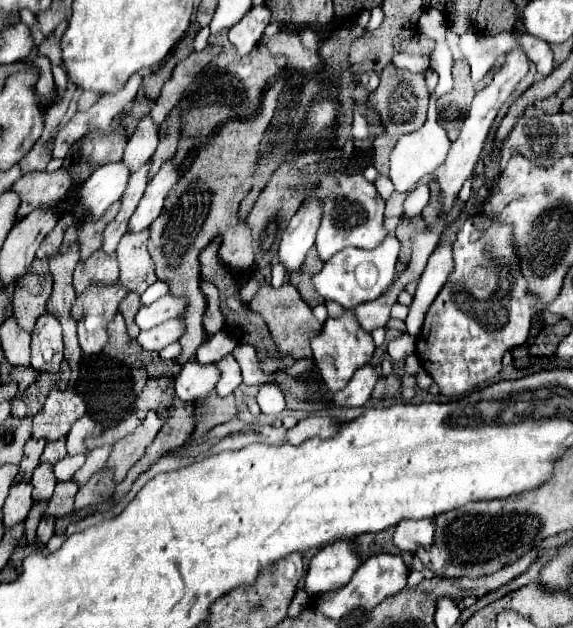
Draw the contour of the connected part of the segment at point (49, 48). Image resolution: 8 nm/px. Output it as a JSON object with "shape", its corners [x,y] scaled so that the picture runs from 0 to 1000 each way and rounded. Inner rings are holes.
{"shape":[[[105,35],[98,41],[98,48],[91,51],[91,57],[80,57],[73,64],[73,70],[66,73],[66,86],[80,89],[91,102],[105,102],[108,99],[108,80],[105,80],[105,61],[112,54],[112,48],[119,45],[119,35]]]}

